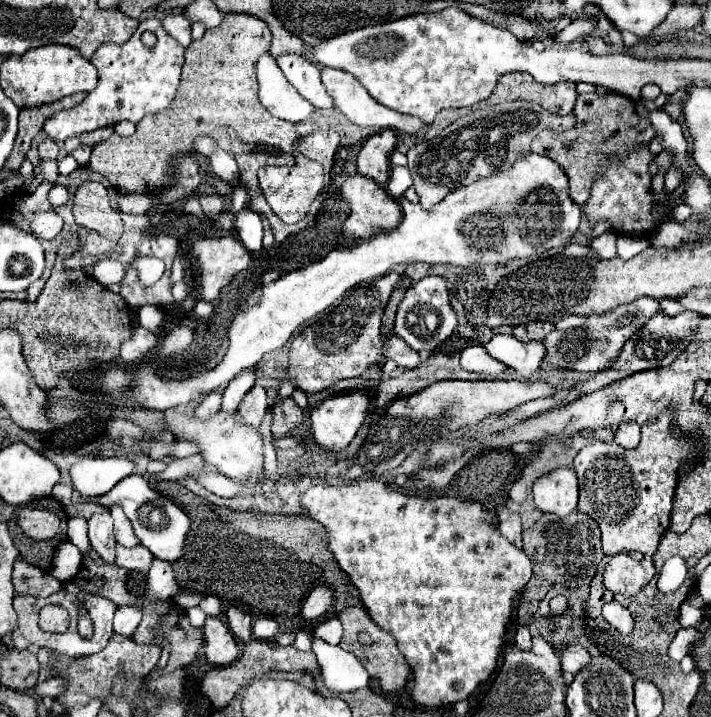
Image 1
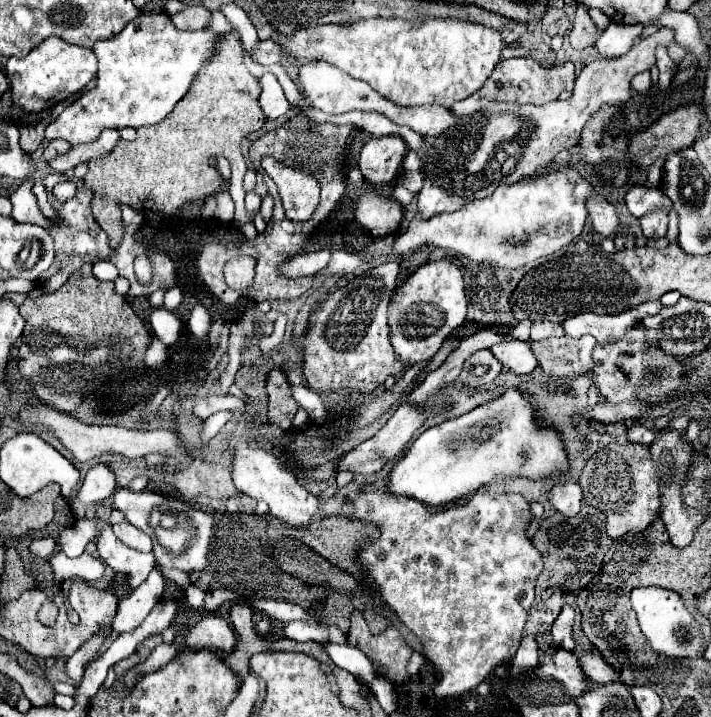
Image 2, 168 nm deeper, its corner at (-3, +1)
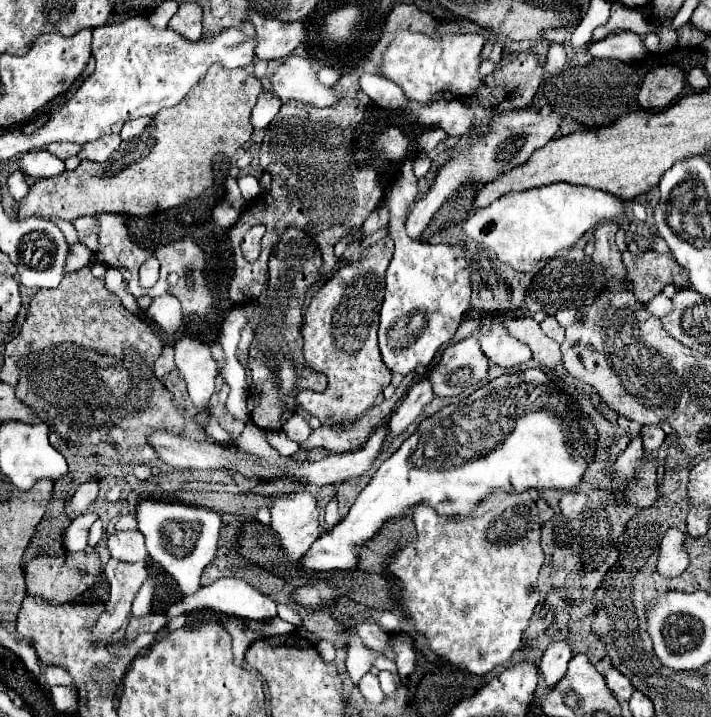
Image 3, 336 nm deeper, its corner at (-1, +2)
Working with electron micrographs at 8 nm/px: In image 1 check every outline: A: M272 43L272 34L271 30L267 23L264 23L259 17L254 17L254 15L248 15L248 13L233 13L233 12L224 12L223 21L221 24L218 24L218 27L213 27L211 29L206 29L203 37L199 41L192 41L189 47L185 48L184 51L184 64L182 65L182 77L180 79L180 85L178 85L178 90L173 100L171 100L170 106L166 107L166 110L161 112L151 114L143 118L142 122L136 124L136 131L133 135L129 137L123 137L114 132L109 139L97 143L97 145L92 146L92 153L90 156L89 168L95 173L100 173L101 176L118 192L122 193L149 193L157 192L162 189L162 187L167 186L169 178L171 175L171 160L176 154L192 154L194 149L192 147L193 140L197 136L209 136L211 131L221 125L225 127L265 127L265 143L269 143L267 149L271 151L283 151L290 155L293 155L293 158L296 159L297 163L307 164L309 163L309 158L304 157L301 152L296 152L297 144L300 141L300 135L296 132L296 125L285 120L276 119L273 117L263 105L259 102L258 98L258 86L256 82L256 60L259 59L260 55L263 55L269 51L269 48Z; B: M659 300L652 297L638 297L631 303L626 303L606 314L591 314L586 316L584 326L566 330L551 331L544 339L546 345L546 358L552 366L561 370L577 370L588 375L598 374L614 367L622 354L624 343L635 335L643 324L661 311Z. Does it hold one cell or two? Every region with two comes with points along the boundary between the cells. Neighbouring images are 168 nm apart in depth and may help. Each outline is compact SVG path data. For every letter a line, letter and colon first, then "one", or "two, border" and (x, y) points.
A: one
B: one

